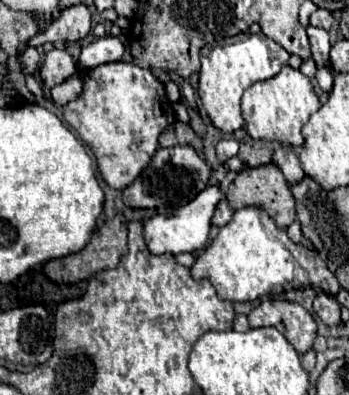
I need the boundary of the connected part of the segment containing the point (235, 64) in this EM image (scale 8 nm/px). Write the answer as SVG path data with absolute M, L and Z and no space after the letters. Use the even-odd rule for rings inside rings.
M254 29L246 31L242 39L230 39L224 45L220 43L206 45L200 51L202 69L200 69L198 95L212 123L224 133L234 133L236 129L244 127L244 119L240 115L240 97L244 89L248 89L256 81L274 77L280 71L282 63L284 65L288 63L288 57L290 55L282 45L268 39L262 31L254 31Z

